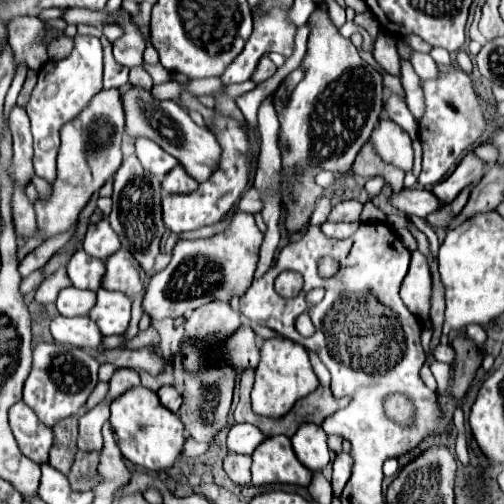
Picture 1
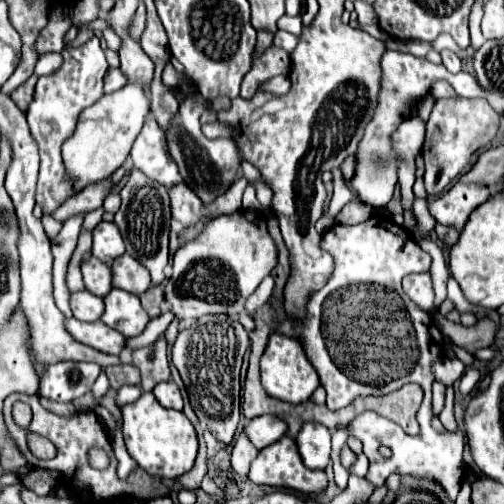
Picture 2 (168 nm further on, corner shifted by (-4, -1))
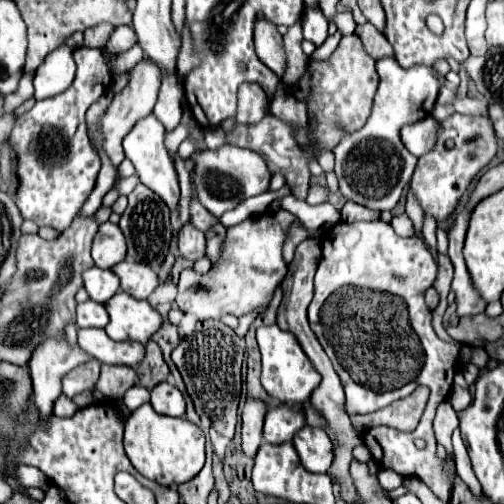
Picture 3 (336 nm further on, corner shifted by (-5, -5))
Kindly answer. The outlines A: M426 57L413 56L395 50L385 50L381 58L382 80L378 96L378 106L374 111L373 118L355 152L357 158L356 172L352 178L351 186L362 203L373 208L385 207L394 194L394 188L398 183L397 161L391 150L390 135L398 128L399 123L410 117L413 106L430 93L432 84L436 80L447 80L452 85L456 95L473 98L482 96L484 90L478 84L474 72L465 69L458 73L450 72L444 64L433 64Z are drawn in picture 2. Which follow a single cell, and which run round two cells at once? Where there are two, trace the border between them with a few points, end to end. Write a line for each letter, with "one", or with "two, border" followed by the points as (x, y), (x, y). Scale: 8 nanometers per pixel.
A: one

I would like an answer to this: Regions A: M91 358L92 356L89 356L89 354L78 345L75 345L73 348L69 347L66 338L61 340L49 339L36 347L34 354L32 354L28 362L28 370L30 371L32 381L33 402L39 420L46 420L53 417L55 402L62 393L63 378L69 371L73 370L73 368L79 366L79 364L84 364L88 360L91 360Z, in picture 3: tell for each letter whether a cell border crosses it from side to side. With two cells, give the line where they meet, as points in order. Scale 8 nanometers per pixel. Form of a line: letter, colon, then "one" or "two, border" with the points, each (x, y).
A: one

